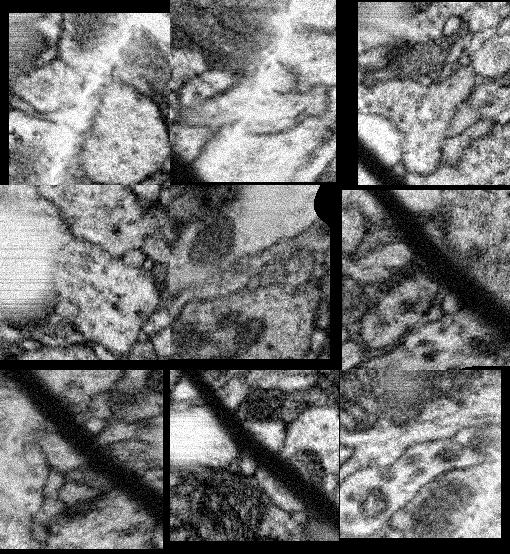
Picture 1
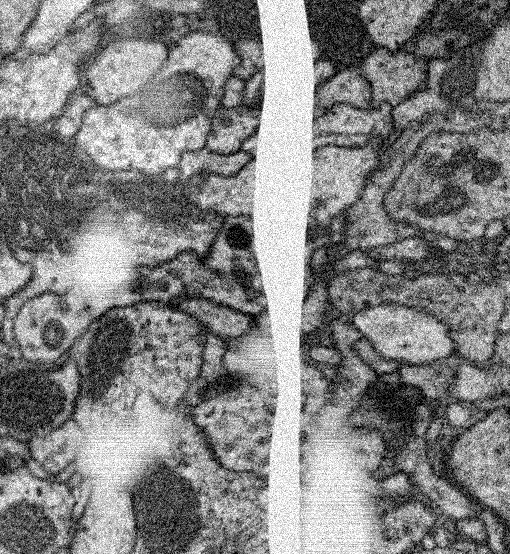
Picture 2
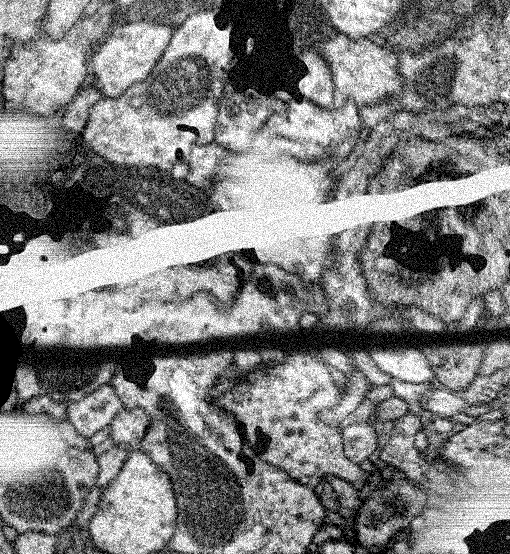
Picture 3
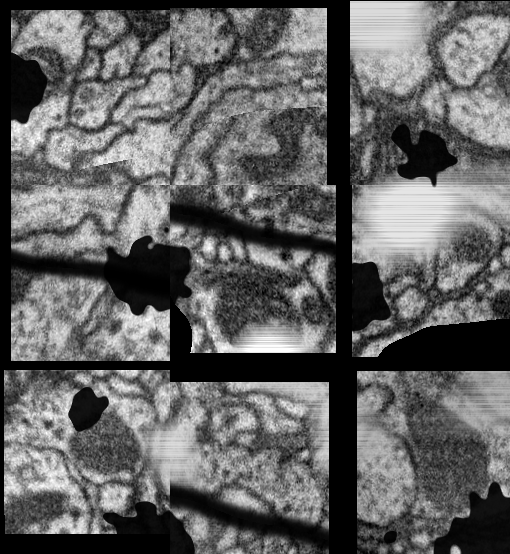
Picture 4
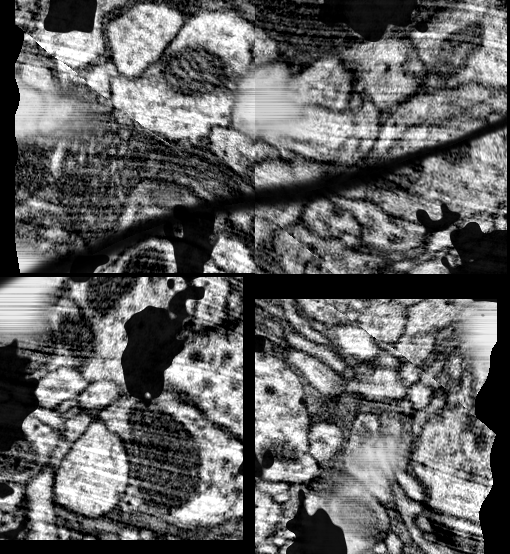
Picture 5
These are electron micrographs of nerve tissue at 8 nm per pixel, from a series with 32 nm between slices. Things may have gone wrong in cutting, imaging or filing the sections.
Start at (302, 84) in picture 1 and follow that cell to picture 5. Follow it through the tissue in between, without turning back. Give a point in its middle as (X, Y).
(388, 68)

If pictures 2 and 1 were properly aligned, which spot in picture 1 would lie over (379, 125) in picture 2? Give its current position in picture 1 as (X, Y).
(312, 107)

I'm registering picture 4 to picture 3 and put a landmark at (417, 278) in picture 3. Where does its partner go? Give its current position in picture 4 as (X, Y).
(274, 172)

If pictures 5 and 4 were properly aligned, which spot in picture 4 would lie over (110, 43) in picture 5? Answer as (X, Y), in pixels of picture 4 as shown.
(439, 60)

